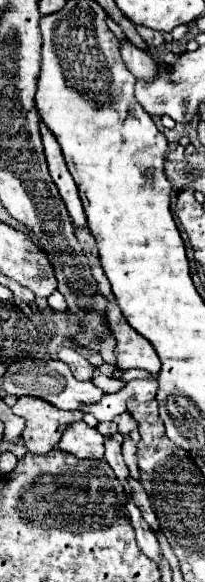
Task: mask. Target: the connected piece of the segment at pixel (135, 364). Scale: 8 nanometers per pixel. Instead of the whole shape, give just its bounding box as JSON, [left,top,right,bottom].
[106,301,160,373]

